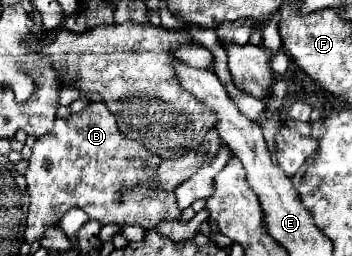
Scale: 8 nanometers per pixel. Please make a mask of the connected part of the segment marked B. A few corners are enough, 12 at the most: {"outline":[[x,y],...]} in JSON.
{"outline":[[103,104],[57,118],[25,174],[25,240],[69,208],[101,224],[177,220],[175,194],[117,196],[161,158]]}

